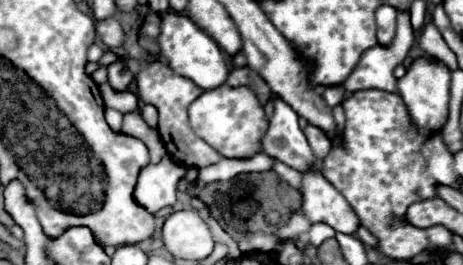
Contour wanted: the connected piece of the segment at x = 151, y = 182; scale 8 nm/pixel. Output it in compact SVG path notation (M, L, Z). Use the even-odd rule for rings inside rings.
M164 156L158 164L148 164L140 170L134 186L134 200L150 214L176 202L176 184L186 174L186 168Z

